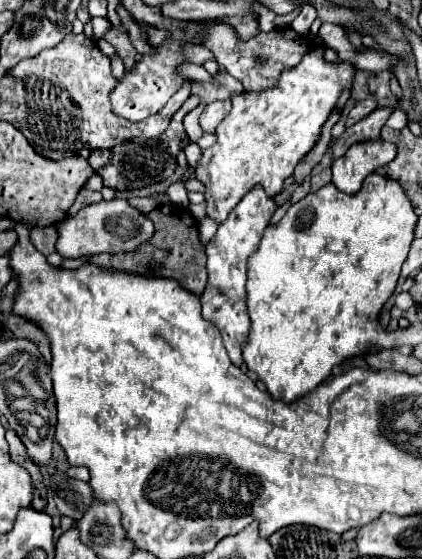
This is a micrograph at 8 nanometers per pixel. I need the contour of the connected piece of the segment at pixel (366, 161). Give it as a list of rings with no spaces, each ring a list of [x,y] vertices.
[[[379,139],[371,143],[357,143],[347,151],[347,155],[343,155],[343,159],[337,159],[331,165],[333,169],[331,183],[339,191],[355,195],[361,189],[363,179],[375,173],[379,167],[387,165],[393,157],[395,157],[393,143],[383,143]]]

